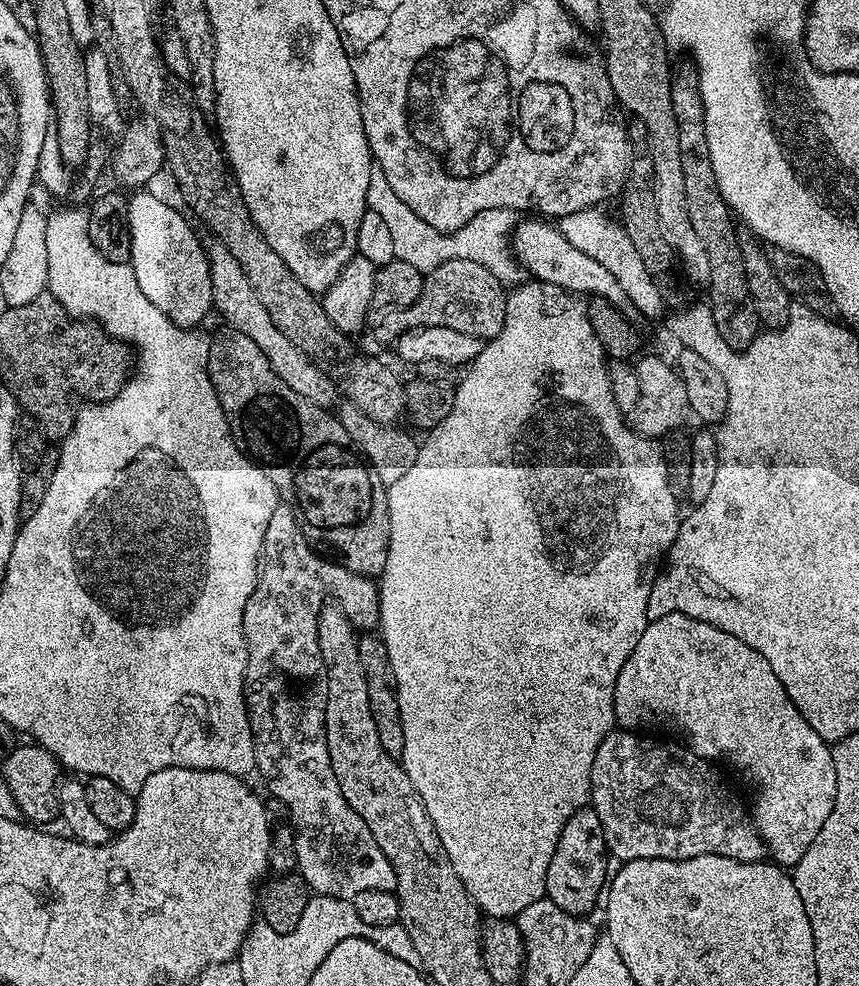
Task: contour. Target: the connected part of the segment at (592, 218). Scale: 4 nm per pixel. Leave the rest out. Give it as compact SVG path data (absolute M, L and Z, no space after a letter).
M599 207L587 208L581 212L559 217L560 232L578 250L591 252L594 258L598 258L598 262L602 262L602 266L606 266L606 270L610 270L610 274L614 274L614 278L618 278L618 282L624 284L626 294L630 294L634 306L638 306L641 310L661 307L658 286L654 286L650 274L646 274L646 266L642 266L642 257L638 254L638 250L634 250L630 238L626 238L626 230L613 217L612 221L606 213L600 211L604 210Z

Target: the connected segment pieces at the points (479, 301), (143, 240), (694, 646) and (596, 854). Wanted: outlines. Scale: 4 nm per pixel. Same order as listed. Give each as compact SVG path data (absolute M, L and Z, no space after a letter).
M451 259L425 275L418 302L406 309L385 313L374 334L380 342L393 343L410 327L446 325L452 330L489 340L496 337L505 324L506 300L507 291L503 281L494 277L486 266L472 259Z
M136 190L127 197L130 263L138 290L142 290L142 294L146 294L146 298L178 327L195 329L208 308L210 312L213 307L205 245L200 245L183 211L171 208L162 197L148 191L152 190Z
M677 612L666 614L657 620L649 620L646 630L642 630L642 638L638 638L638 646L634 646L630 658L626 658L626 666L622 666L622 670L618 674L618 682L614 686L614 714L617 725L621 729L652 730L648 728L657 728L660 731L657 733L679 738L691 752L698 754L703 760L713 761L720 766L729 764L752 787L752 804L750 800L752 820L756 824L758 834L764 839L767 855L777 865L794 866L797 864L802 858L802 854L806 854L806 850L810 850L810 842L814 842L818 830L822 830L822 822L826 822L826 818L830 818L830 810L834 810L836 775L834 774L834 762L829 741L814 734L810 722L806 722L806 718L802 718L798 706L794 706L794 702L790 702L790 694L786 694L786 686L782 686L782 682L778 682L778 674L774 674L774 670L770 670L770 662L766 662L766 658L762 658L762 654L758 654L758 650L750 650L750 646L746 646L746 642L734 638L734 634L726 634L726 630L718 630L718 626L710 626L698 618L690 618L686 614L678 614Z
M591 806L579 808L568 819L562 834L558 838L558 846L554 846L554 858L550 858L550 866L546 866L546 886L544 895L560 906L567 914L576 917L587 917L591 908L602 900L606 881L610 876L610 855L603 840L602 824L598 814Z

